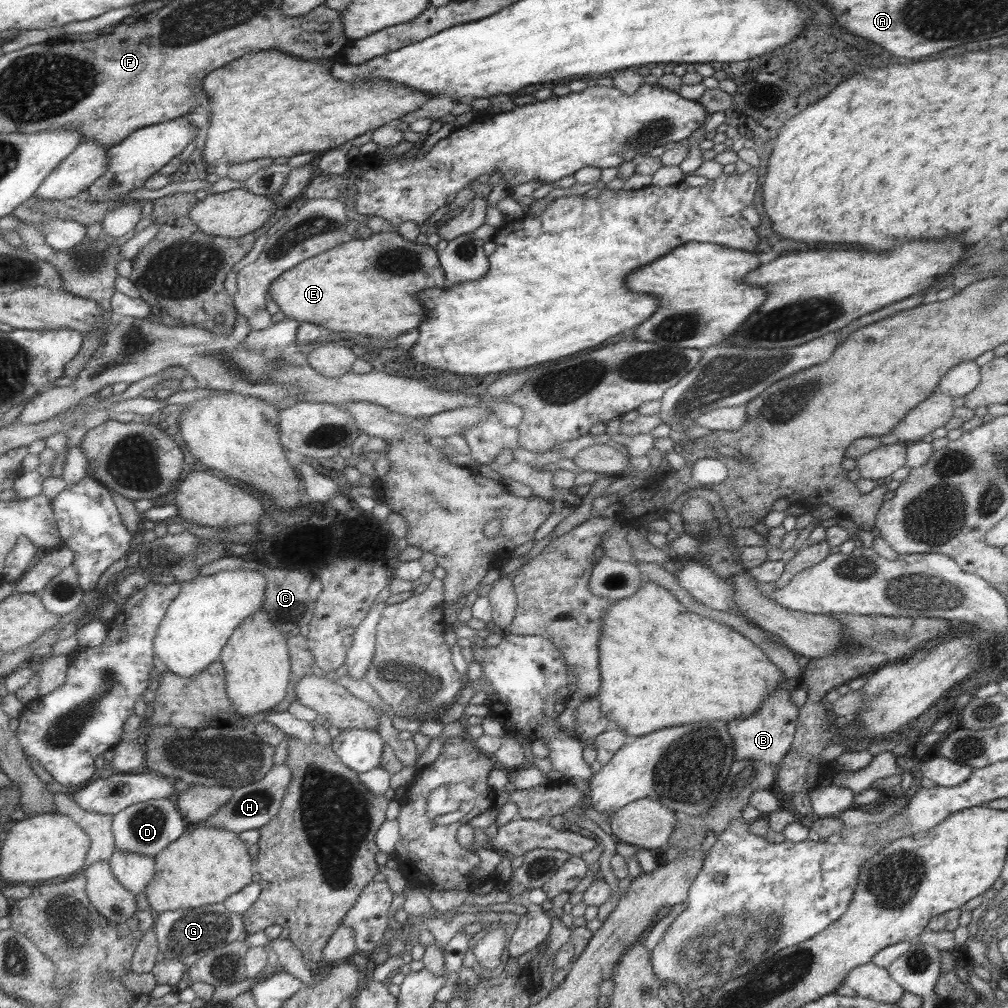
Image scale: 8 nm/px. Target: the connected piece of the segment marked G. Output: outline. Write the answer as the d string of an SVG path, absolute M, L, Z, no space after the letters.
M223 903L158 913L151 929L154 931L158 951L163 953L163 958L180 961L188 967L195 964L205 951L229 944L246 934L242 915L228 911Z

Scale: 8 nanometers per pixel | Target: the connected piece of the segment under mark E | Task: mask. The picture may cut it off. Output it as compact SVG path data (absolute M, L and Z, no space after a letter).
M379 231L367 240L347 238L334 248L285 270L271 282L267 292L269 300L273 300L289 320L317 324L330 332L395 338L421 322L417 292L425 288L445 288L437 254L433 247L404 240L395 232Z

